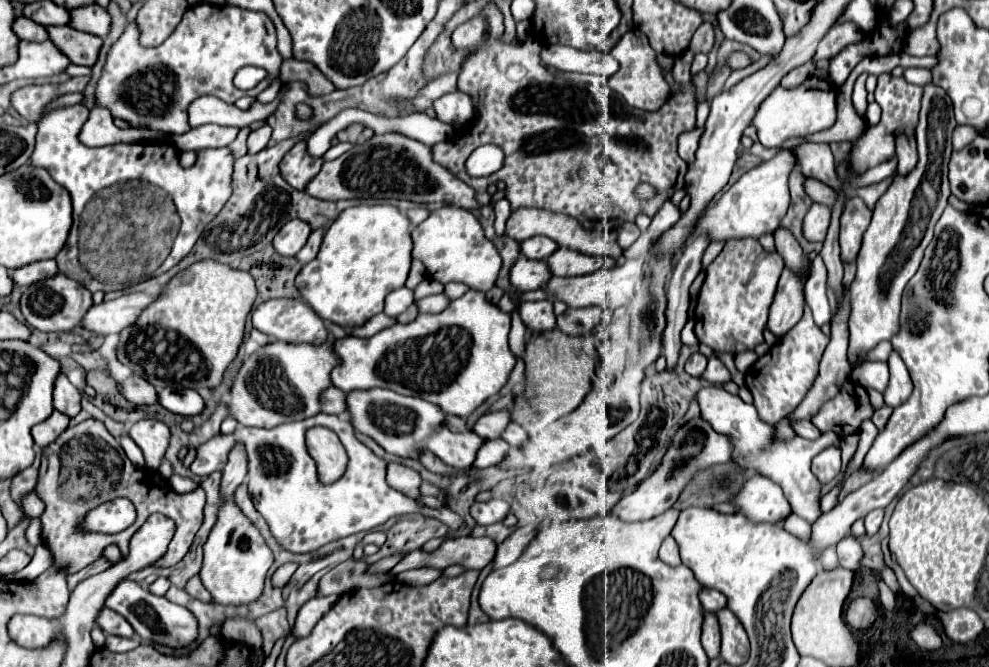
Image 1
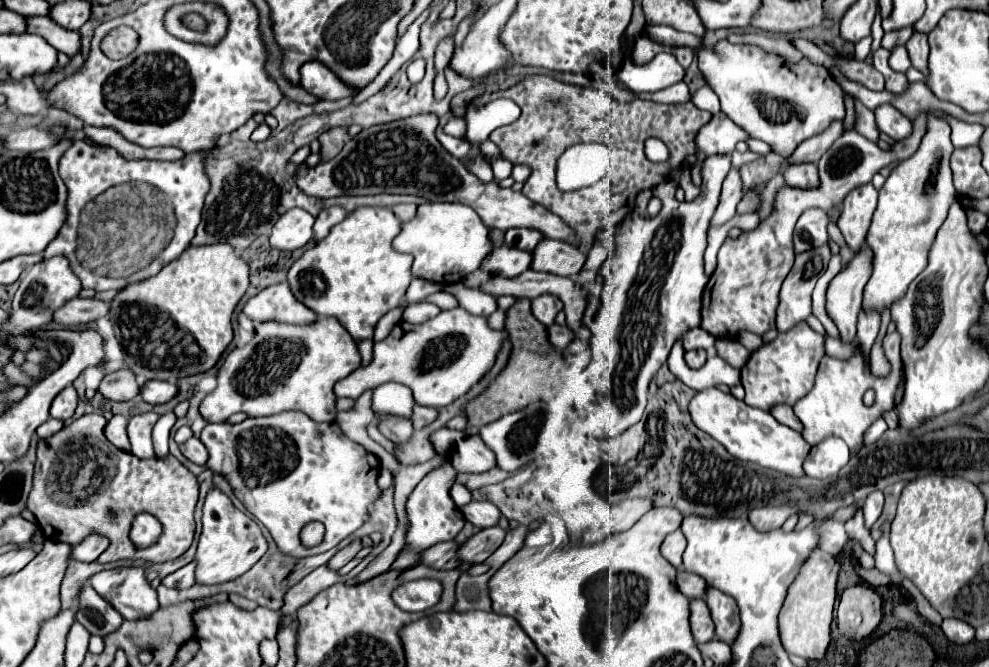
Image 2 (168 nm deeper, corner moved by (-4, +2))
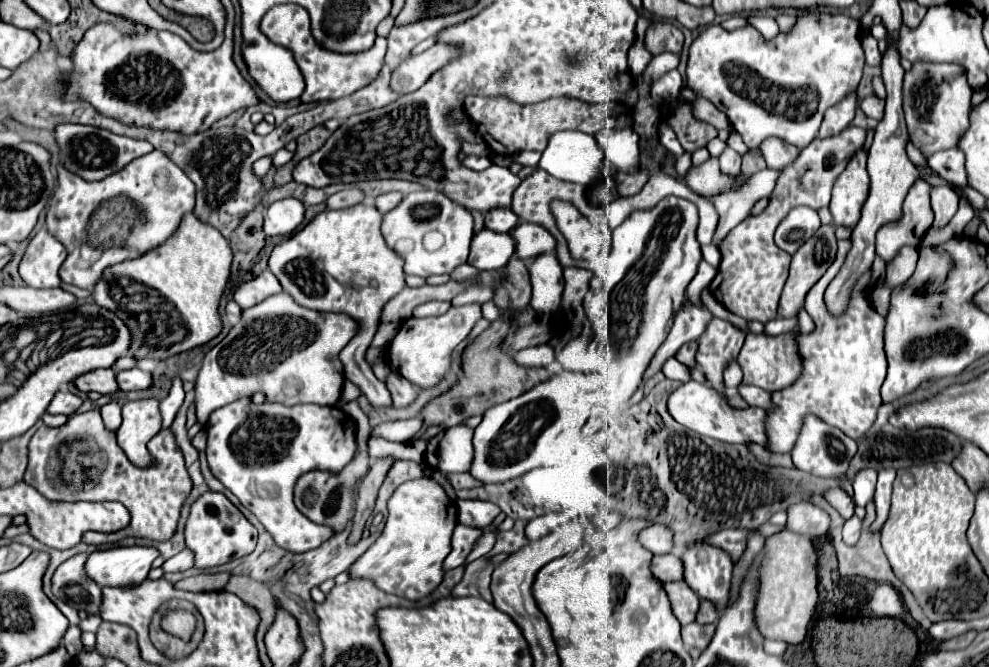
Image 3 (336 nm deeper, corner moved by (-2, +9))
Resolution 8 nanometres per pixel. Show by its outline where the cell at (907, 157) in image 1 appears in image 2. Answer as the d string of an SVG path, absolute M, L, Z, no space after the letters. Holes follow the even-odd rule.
M883 104L883 106L877 106L875 110L875 122L877 122L877 128L891 136L893 140L903 140L905 136L911 134L911 120L901 114L897 108L893 108L891 104Z

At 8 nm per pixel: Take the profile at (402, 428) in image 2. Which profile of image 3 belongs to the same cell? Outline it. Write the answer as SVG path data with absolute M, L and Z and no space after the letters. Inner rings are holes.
M359 203L349 209L341 209L341 211L323 211L305 229L301 229L291 239L283 241L281 245L277 245L273 249L271 259L269 259L269 269L279 279L283 289L299 305L315 309L315 311L347 313L359 323L357 337L353 337L353 341L341 353L341 361L345 365L345 377L349 381L353 381L361 389L361 393L365 393L365 397L369 399L369 403L373 407L393 407L389 389L373 375L371 367L365 361L365 351L371 345L371 341L379 329L379 323L381 323L379 315L381 315L385 303L389 299L393 299L397 293L401 293L401 289L405 287L403 259L393 249L389 249L387 243L383 241L381 223L383 223L383 215L379 213L379 209L375 205Z

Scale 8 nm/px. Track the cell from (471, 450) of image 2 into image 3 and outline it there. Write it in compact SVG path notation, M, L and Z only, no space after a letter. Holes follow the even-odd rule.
M455 425L435 435L425 451L425 459L431 469L443 473L469 471L473 463L473 429Z

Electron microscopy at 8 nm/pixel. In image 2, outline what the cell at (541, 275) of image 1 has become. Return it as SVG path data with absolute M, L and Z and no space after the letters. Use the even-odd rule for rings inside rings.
M497 246L493 252L489 252L489 260L481 264L481 270L493 274L493 276L503 276L503 278L513 278L519 276L529 268L531 254L525 250L509 248L509 246Z

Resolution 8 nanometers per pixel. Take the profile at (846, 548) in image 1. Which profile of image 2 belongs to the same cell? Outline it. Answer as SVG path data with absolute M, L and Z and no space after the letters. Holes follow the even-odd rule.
M823 520L819 526L817 526L817 534L821 536L819 540L819 548L827 554L839 554L843 550L843 546L847 544L847 532L843 528L843 524L839 520Z

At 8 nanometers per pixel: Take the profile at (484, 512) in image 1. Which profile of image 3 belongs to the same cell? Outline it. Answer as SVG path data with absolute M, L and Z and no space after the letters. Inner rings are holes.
M457 499L457 519L461 525L483 529L499 515L499 507L491 501L481 499Z

